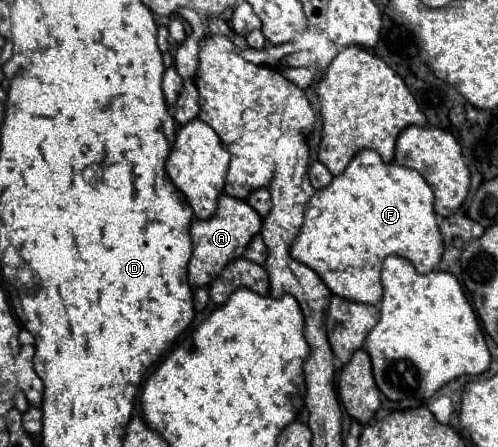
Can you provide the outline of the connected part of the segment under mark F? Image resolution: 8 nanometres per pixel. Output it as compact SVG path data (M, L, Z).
M364 149L350 161L342 175L314 193L306 207L304 227L292 243L290 255L314 269L332 293L350 301L378 305L382 301L380 269L384 257L396 253L398 257L410 259L418 273L438 267L442 257L442 235L436 219L432 189L418 171L396 163L384 163L376 151Z

